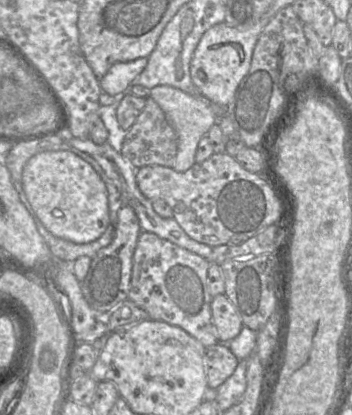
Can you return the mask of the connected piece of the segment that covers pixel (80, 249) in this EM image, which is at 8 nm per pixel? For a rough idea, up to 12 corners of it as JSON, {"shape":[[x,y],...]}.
{"shape":[[111,226],[97,240],[76,244],[37,229],[51,253],[67,263],[93,258],[114,238]]}

